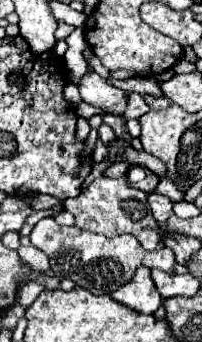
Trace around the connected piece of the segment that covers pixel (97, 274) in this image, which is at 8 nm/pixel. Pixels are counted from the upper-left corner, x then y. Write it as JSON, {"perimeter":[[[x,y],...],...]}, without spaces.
{"perimeter":[[[53,218],[39,220],[29,238],[35,248],[43,250],[49,256],[51,270],[55,276],[69,278],[77,286],[93,294],[111,294],[115,288],[127,284],[127,280],[133,278],[133,272],[139,266],[173,272],[173,264],[175,264],[175,254],[165,246],[157,246],[153,252],[147,252],[141,248],[137,238],[133,236],[125,234],[117,238],[105,238],[105,236],[87,232],[75,226],[73,228],[59,226]]]}

